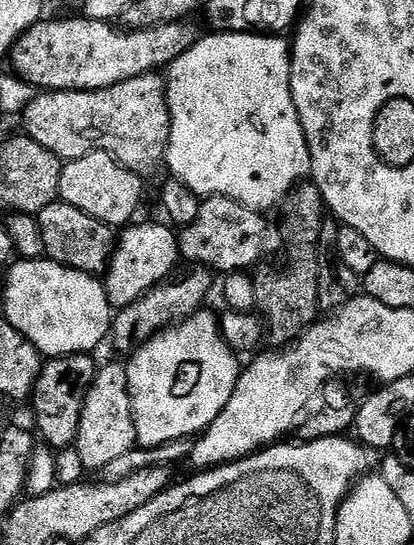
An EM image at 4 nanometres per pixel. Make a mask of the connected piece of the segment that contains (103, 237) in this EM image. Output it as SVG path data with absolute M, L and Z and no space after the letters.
M61 200L42 209L37 214L37 220L41 227L41 239L45 239L45 254L50 260L92 275L106 274L117 240L112 226L93 219L93 215L85 215L85 211L77 211L77 207Z

